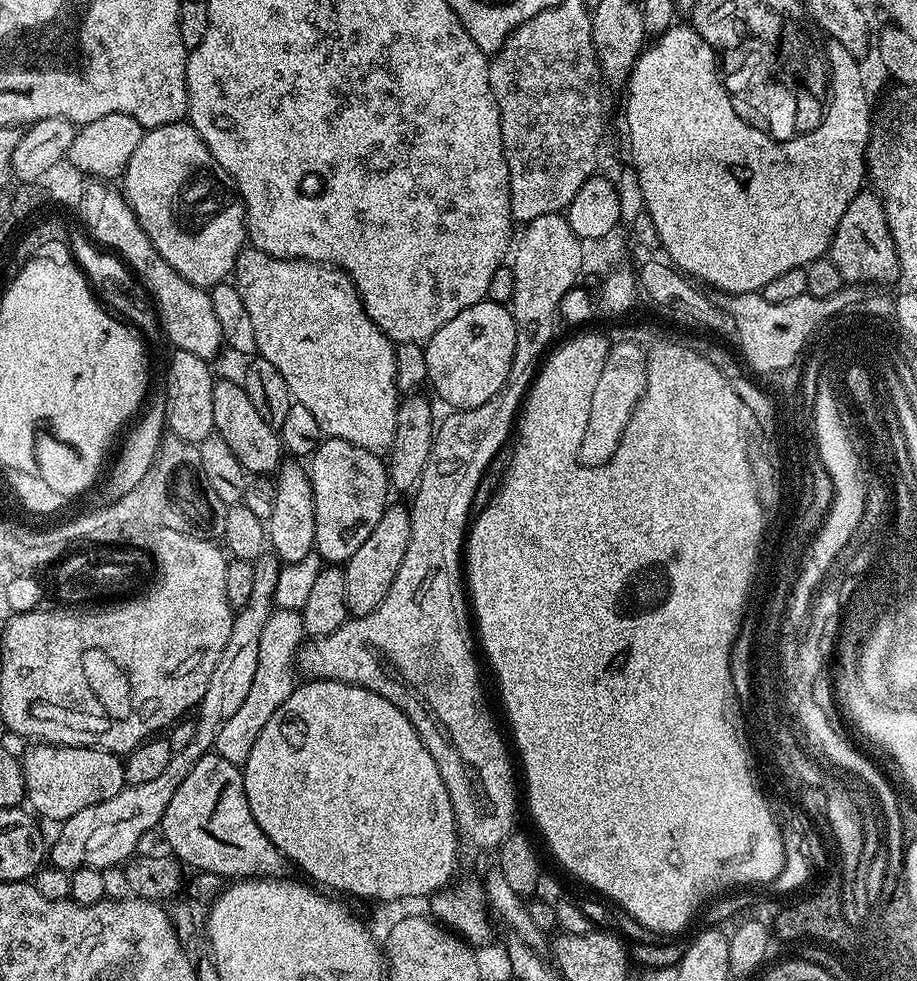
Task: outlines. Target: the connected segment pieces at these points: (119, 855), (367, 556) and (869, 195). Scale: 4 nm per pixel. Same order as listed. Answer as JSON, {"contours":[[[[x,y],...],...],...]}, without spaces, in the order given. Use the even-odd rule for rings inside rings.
{"contours":[[[[272,554],[262,555],[254,561],[254,586],[250,586],[250,598],[233,615],[230,638],[226,638],[226,650],[222,650],[222,658],[218,658],[218,666],[214,666],[210,682],[206,682],[206,694],[202,694],[195,713],[197,716],[194,716],[194,738],[186,742],[186,746],[173,751],[166,770],[162,770],[158,778],[150,782],[128,784],[118,794],[114,794],[114,798],[86,806],[86,810],[78,810],[78,814],[63,821],[59,825],[60,833],[56,841],[50,844],[50,860],[55,867],[65,870],[103,870],[123,865],[137,851],[135,848],[139,846],[140,839],[147,832],[155,833],[159,829],[166,806],[170,806],[170,798],[174,798],[174,790],[182,786],[186,774],[194,770],[198,761],[213,751],[218,732],[241,709],[242,702],[246,701],[257,669],[262,630],[274,609],[275,587],[281,567],[280,561]]],[[[396,502],[389,503],[382,518],[378,518],[378,526],[354,550],[348,563],[343,565],[346,578],[346,602],[349,613],[353,617],[374,614],[378,606],[382,606],[384,599],[390,594],[390,586],[398,574],[398,566],[402,566],[402,558],[406,558],[406,546],[410,546],[410,530],[412,529],[412,514]]],[[[861,190],[850,202],[842,222],[832,239],[830,259],[844,282],[852,286],[880,286],[883,280],[896,280],[900,274],[900,263],[896,247],[888,233],[888,223],[880,197],[872,190]]]]}

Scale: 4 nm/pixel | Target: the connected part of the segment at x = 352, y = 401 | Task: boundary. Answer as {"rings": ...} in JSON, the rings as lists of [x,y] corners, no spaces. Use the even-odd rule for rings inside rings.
{"rings":[[[248,246],[236,260],[234,283],[254,325],[257,353],[286,378],[293,401],[314,414],[321,433],[377,454],[387,453],[395,438],[398,405],[396,349],[366,314],[351,278],[335,266],[274,258]]]}

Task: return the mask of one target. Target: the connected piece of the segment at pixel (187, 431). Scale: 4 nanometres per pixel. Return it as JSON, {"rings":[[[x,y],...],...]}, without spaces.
{"rings":[[[175,349],[172,354],[168,360],[168,368],[166,364],[166,379],[162,384],[166,428],[171,435],[198,446],[214,432],[212,405],[214,375],[212,376],[211,370],[208,369],[209,361],[182,349]]]}

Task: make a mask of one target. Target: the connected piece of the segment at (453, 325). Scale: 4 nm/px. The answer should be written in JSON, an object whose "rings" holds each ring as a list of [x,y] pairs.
{"rings":[[[484,299],[470,310],[462,310],[458,318],[450,318],[423,345],[426,354],[427,383],[449,404],[449,409],[473,408],[490,402],[506,382],[514,362],[516,323],[503,304]]]}

